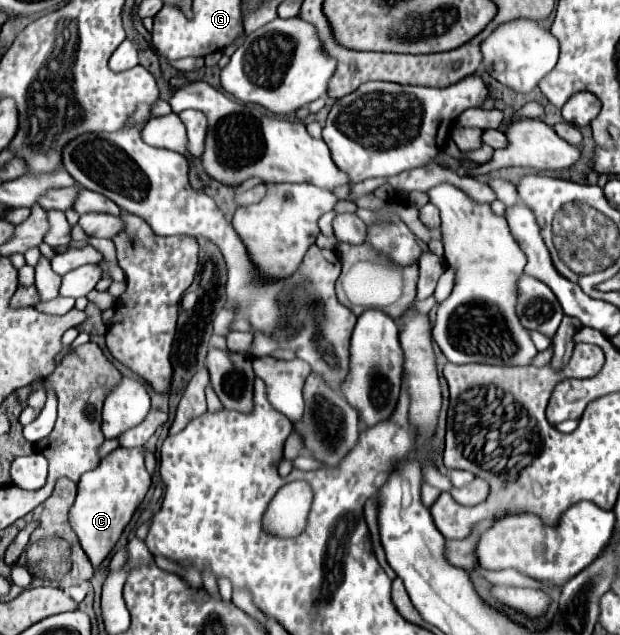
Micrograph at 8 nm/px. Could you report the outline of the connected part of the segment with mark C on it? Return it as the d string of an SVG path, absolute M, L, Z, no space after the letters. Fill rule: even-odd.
M119 447L111 451L99 463L99 467L87 471L81 477L77 499L69 511L69 523L77 533L79 543L95 569L101 567L101 563L113 551L123 529L127 527L133 513L145 499L149 487L151 487L151 475L147 473L143 463L143 447L137 449Z

